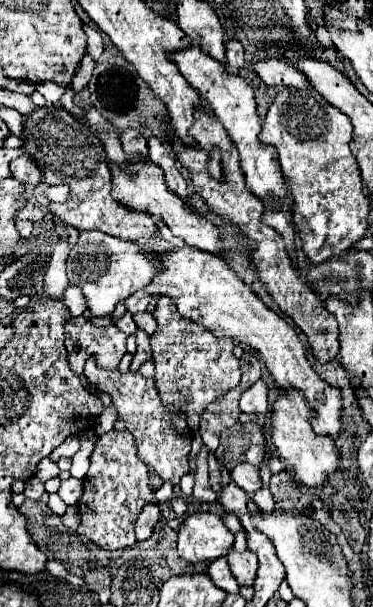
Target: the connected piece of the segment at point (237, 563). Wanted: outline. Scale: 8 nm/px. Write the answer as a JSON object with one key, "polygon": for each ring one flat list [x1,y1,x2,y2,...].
{"polygon":[[230,551,228,553,228,563,230,563,230,571,232,575,236,577,238,585,254,585,254,579,256,579,256,569,258,569,258,559,256,559,256,553,254,551,244,551,244,553,238,553,238,551]]}

